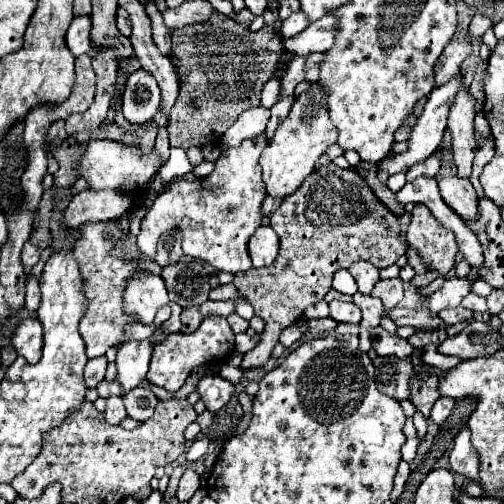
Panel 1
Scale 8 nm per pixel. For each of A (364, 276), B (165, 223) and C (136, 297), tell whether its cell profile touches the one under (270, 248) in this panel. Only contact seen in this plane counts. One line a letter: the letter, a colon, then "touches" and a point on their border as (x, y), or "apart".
A: apart
B: touches (246, 245)
C: apart

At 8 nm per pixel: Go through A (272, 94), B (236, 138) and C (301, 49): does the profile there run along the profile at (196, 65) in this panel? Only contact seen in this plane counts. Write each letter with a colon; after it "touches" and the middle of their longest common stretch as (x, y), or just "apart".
A: touches (262, 89)
B: touches (234, 121)
C: touches (283, 45)

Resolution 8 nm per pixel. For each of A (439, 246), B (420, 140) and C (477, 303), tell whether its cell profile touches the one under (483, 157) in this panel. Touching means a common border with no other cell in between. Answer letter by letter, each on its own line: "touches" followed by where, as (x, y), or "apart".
A: apart
B: apart
C: apart

